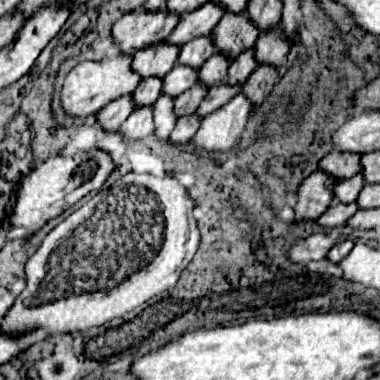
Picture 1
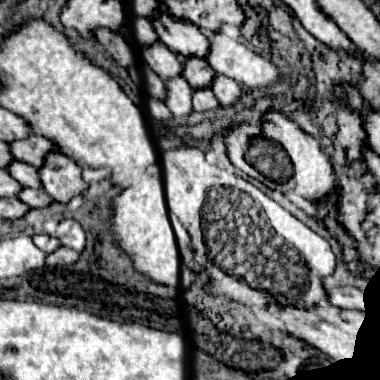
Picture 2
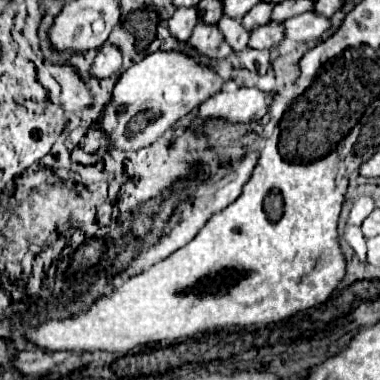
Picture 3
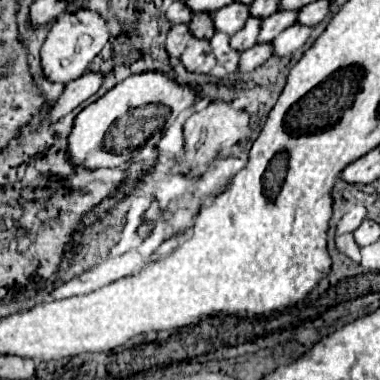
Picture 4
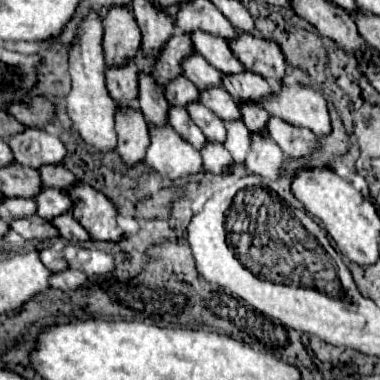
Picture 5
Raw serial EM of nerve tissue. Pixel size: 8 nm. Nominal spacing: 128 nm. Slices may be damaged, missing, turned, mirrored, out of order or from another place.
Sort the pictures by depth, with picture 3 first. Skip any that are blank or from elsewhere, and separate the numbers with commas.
3, 4, 2, 1, 5

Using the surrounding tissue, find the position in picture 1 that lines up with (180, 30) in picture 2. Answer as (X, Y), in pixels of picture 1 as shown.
(183, 27)

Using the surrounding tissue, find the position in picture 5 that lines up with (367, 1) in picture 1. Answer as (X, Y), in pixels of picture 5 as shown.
(12, 1)

